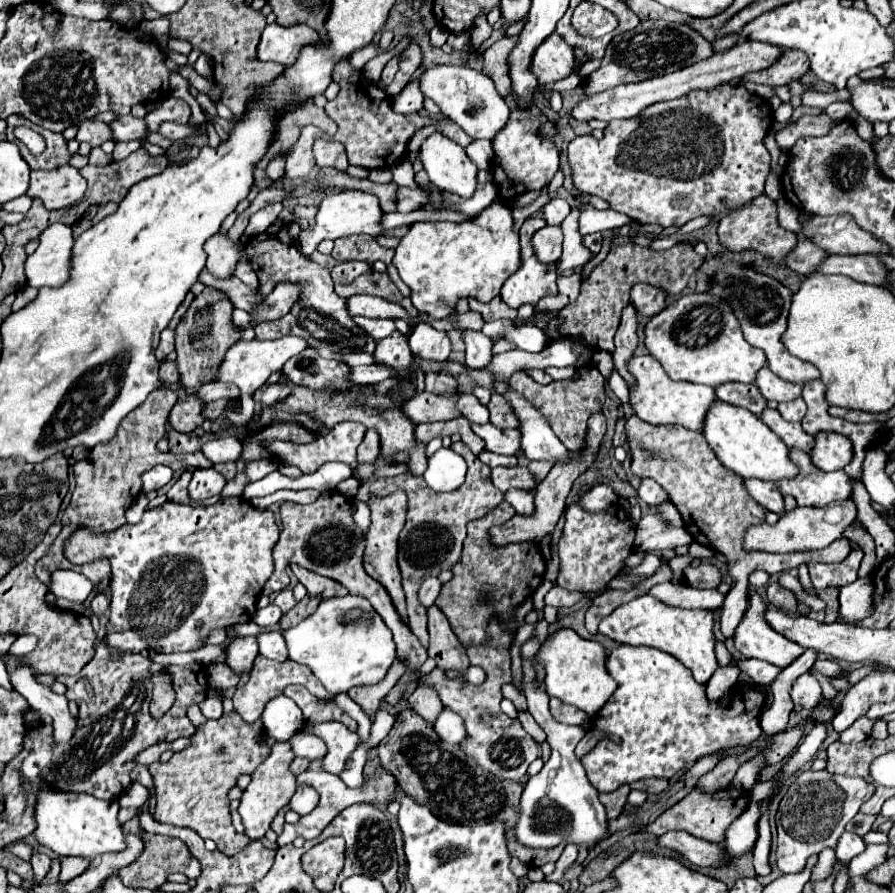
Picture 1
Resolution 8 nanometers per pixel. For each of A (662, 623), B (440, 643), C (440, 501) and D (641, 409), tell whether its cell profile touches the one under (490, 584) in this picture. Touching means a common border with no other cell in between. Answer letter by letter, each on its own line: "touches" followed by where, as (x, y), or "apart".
A: apart
B: touches (450, 625)
C: touches (466, 531)
D: apart

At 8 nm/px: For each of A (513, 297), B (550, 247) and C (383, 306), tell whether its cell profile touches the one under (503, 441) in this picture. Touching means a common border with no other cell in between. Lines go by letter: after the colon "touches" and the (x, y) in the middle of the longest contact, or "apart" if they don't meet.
A: apart
B: apart
C: apart

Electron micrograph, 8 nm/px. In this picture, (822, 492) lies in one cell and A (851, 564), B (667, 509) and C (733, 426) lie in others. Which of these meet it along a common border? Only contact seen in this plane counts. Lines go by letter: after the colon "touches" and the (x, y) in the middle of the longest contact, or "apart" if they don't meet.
A: apart
B: apart
C: touches (792, 462)

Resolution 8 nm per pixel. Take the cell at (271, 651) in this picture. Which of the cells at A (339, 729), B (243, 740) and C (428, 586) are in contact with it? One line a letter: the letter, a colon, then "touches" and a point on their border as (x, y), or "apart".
A: apart
B: apart
C: apart

